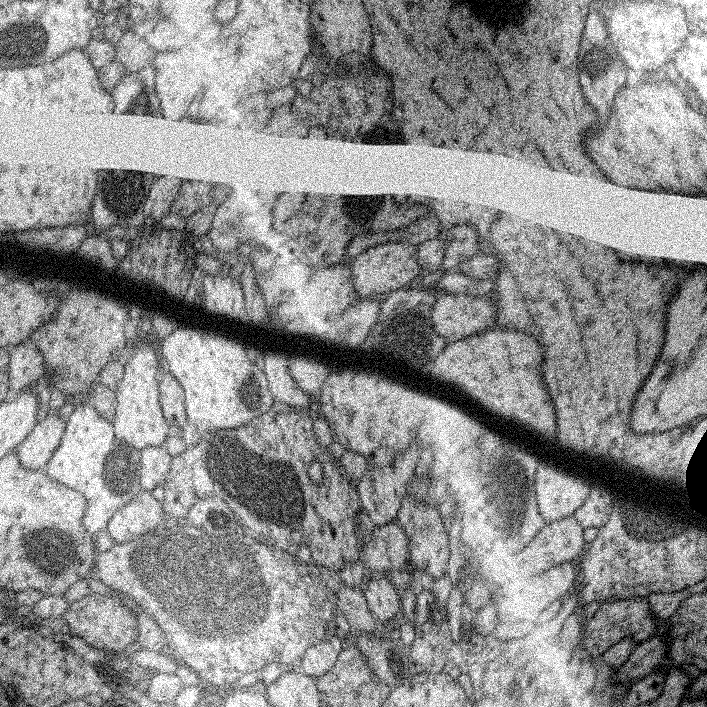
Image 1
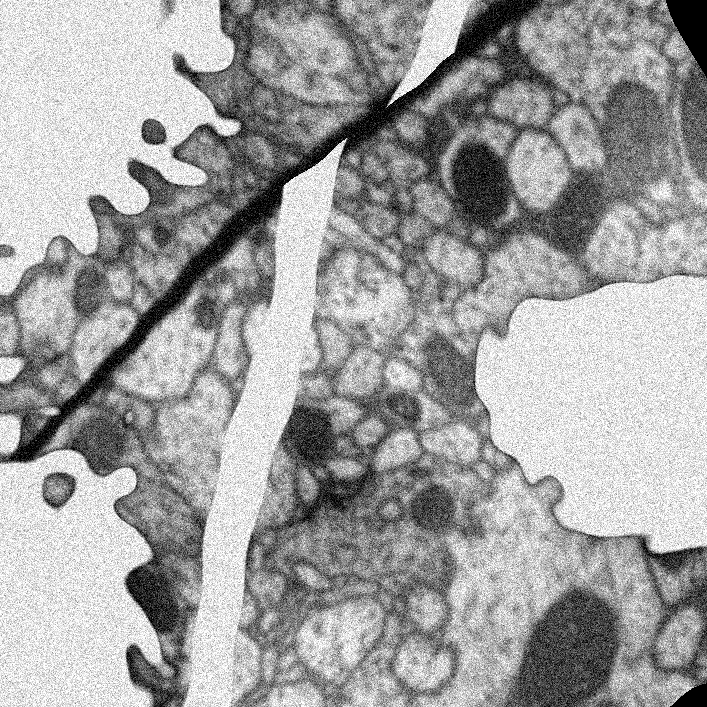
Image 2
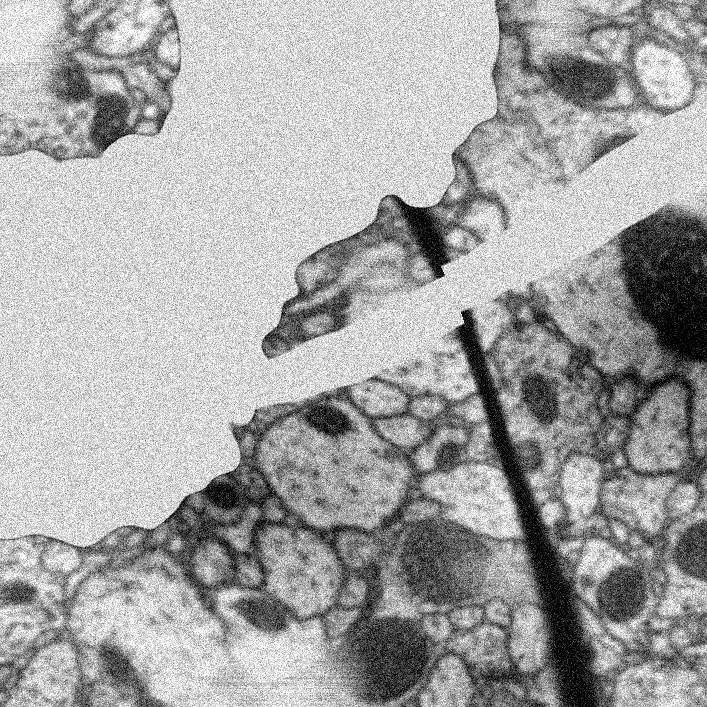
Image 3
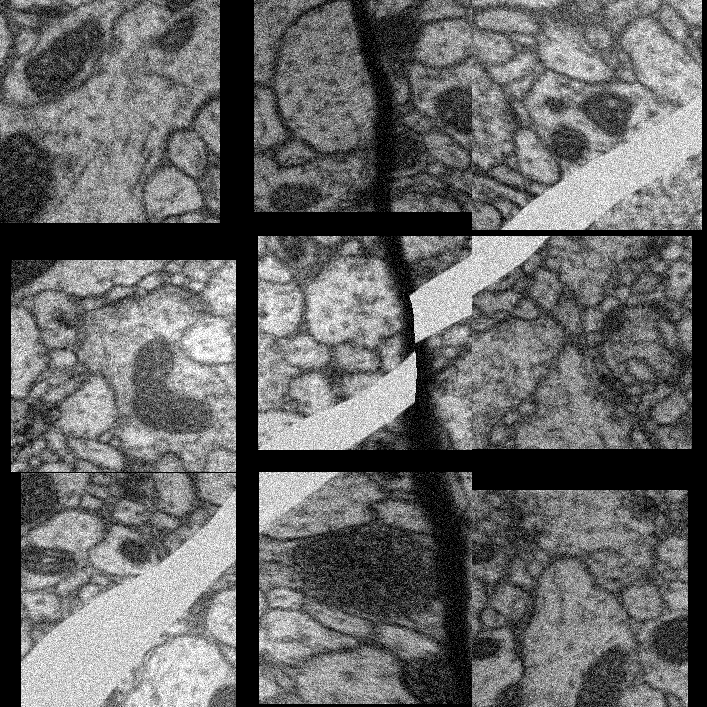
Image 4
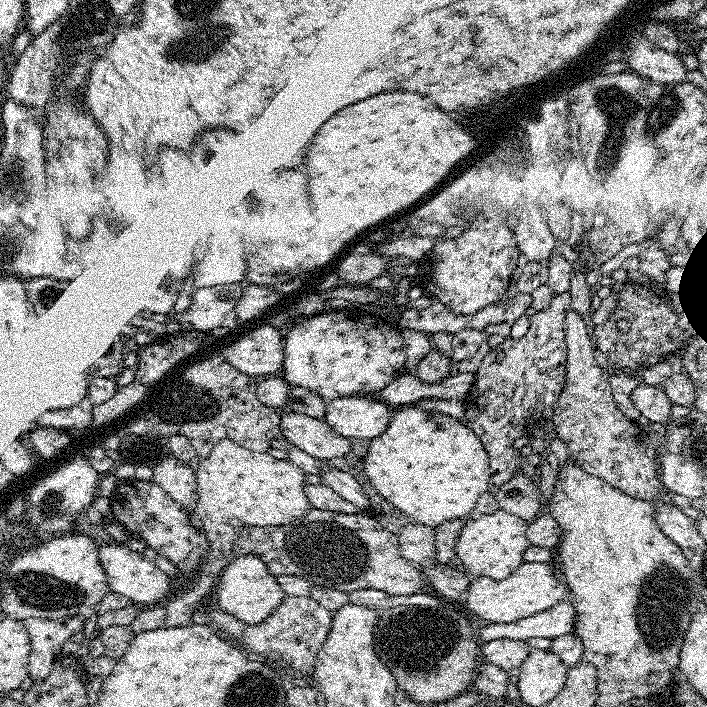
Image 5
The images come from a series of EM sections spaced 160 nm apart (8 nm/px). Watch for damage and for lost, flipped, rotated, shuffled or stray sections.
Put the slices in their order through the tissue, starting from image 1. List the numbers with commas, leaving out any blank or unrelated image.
1, 2, 3, 4, 5

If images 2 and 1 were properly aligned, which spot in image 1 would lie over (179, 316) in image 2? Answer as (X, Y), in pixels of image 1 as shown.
(237, 393)

